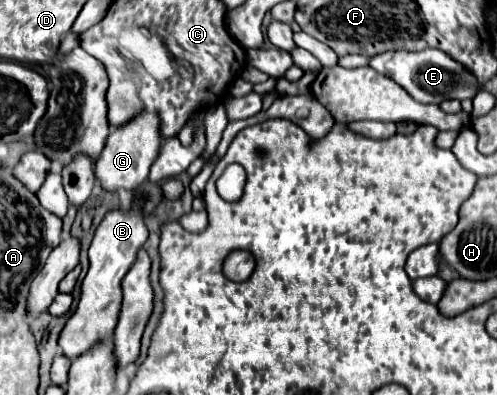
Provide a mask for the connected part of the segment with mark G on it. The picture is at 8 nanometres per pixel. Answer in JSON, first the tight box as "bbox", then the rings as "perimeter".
{"bbox":[94,109,162,191],"perimeter":[[[146,109],[142,111],[142,115],[130,119],[130,123],[110,129],[106,147],[102,149],[102,155],[98,157],[94,167],[94,173],[106,191],[116,191],[120,187],[136,191],[148,179],[148,171],[156,161],[162,145],[162,133],[158,131],[158,123],[158,113]]]}

